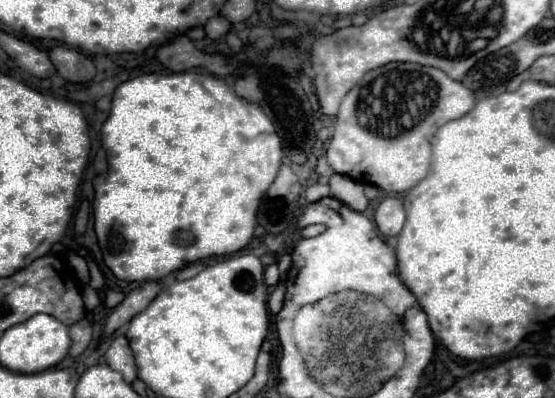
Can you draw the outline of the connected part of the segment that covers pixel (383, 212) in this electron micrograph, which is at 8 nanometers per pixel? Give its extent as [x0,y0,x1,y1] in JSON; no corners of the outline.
[375,197,405,237]

